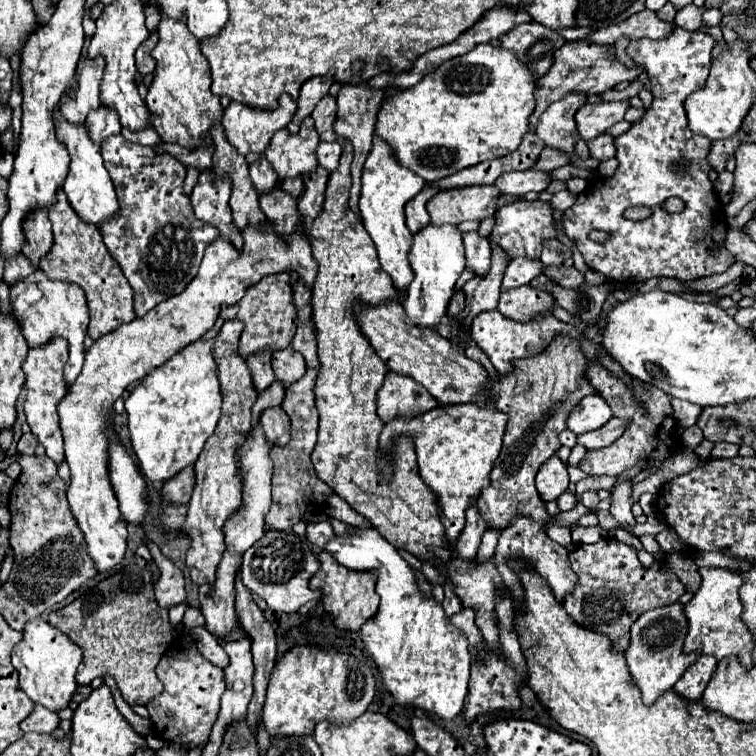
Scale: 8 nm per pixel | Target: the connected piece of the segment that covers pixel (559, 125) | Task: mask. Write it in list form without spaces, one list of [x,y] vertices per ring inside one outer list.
[[[569,94],[563,100],[553,102],[539,118],[535,134],[545,142],[545,146],[561,150],[567,154],[569,164],[581,170],[591,170],[597,168],[600,164],[594,158],[579,158],[575,156],[575,144],[579,140],[577,134],[577,124],[575,124],[575,112],[585,104],[583,94]]]

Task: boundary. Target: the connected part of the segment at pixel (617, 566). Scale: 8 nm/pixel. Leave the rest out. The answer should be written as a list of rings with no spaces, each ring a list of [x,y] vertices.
[[[605,538],[595,544],[579,544],[573,552],[569,552],[569,560],[579,580],[575,592],[567,594],[563,608],[581,628],[607,636],[615,652],[627,650],[629,628],[643,612],[669,606],[685,594],[685,586],[681,582],[677,584],[675,574],[665,562],[655,562],[645,572],[637,560],[637,552],[613,538]]]

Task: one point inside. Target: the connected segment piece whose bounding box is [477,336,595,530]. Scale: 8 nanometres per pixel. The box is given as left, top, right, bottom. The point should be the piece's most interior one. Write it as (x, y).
(538, 395)

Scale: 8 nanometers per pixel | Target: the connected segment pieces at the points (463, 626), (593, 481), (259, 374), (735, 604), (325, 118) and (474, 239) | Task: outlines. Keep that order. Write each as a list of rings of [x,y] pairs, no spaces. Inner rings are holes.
[[[463,608],[461,612],[457,612],[457,614],[453,614],[449,618],[451,624],[457,630],[465,632],[465,636],[467,636],[467,640],[469,640],[471,646],[477,646],[481,642],[481,632],[479,632],[479,628],[475,624],[475,618],[477,618],[477,612],[473,608]]]
[[[589,476],[578,483],[576,483],[576,495],[581,496],[583,492],[593,489],[600,490],[605,489],[611,492],[615,485],[615,478],[611,476]]]
[[[269,350],[249,356],[247,366],[251,370],[253,386],[255,386],[257,392],[263,392],[267,386],[271,386],[275,382],[275,374],[273,374],[273,368],[271,368],[271,352]]]
[[[699,568],[699,574],[703,578],[699,592],[691,598],[691,602],[685,606],[685,616],[689,620],[689,632],[685,638],[683,652],[699,652],[703,656],[715,656],[717,660],[723,660],[727,656],[739,658],[739,662],[745,668],[751,668],[751,652],[755,648],[755,642],[747,630],[747,626],[741,622],[741,600],[739,600],[739,588],[741,588],[741,576],[727,568]]]
[[[325,96],[313,110],[311,118],[315,120],[315,130],[319,132],[319,138],[323,142],[333,142],[337,140],[335,132],[333,132],[333,122],[335,122],[335,110],[337,110],[337,104],[335,104],[335,98],[331,96]]]
[[[477,232],[463,234],[465,244],[465,268],[473,270],[475,276],[487,276],[491,270],[491,244],[487,238],[477,236]]]

